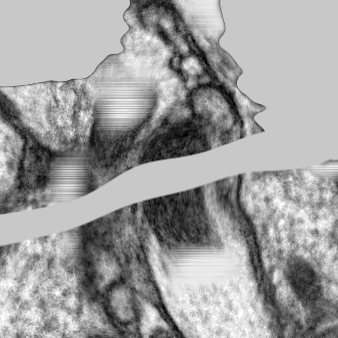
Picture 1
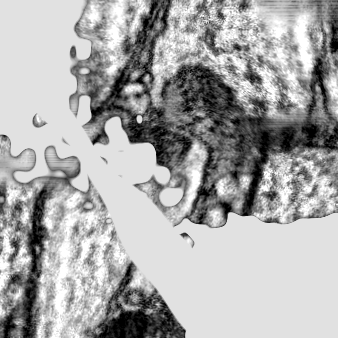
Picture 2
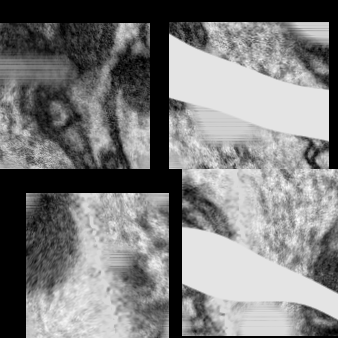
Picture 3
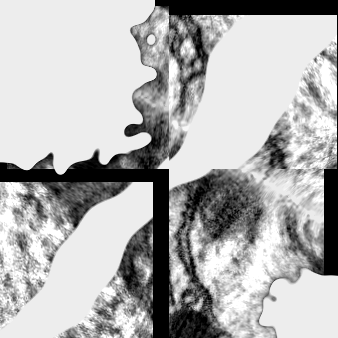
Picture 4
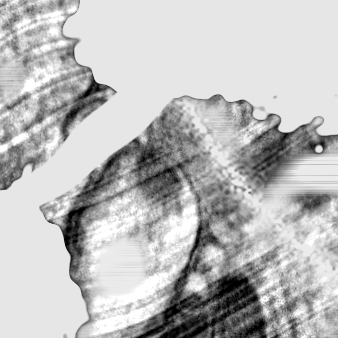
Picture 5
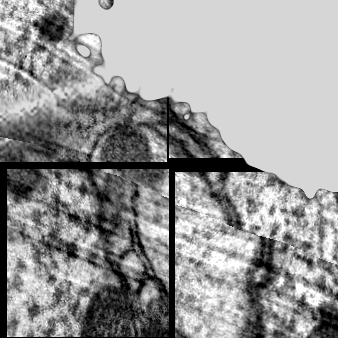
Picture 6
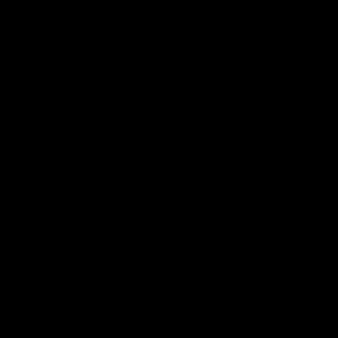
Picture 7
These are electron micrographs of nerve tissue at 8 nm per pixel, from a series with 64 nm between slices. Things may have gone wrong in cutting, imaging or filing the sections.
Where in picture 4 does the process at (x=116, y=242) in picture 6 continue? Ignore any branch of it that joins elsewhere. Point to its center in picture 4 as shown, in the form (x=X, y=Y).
(x=146, y=271)

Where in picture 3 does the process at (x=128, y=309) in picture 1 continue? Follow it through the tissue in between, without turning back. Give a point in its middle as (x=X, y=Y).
(x=74, y=139)

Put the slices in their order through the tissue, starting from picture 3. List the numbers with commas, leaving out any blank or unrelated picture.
3, 4, 1, 2, 5, 6

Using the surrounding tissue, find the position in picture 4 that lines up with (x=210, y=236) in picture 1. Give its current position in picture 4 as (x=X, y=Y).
(x=253, y=207)

